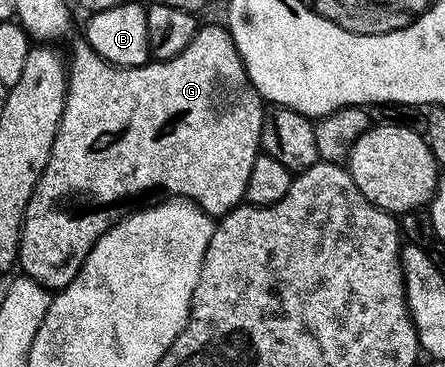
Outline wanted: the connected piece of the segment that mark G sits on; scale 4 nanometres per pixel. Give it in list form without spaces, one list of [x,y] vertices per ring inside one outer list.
[[[221,23],[199,27],[198,33],[188,42],[188,46],[176,58],[171,60],[155,60],[136,66],[135,68],[117,68],[109,64],[104,58],[96,55],[90,45],[79,42],[74,53],[68,56],[68,75],[66,78],[66,101],[62,111],[62,120],[58,124],[58,133],[52,142],[52,150],[40,178],[36,182],[36,190],[32,190],[32,198],[26,207],[24,222],[22,223],[22,237],[18,243],[17,267],[21,275],[28,276],[36,283],[42,284],[49,290],[61,290],[68,287],[82,268],[82,263],[88,258],[92,246],[104,235],[113,224],[117,224],[127,215],[133,200],[141,198],[145,192],[155,188],[158,192],[166,192],[167,197],[191,200],[196,207],[207,212],[212,218],[227,216],[233,208],[238,207],[246,199],[248,178],[252,175],[252,162],[260,154],[262,139],[262,114],[264,101],[262,95],[256,91],[254,84],[246,77],[246,67],[232,42],[229,31]]]

